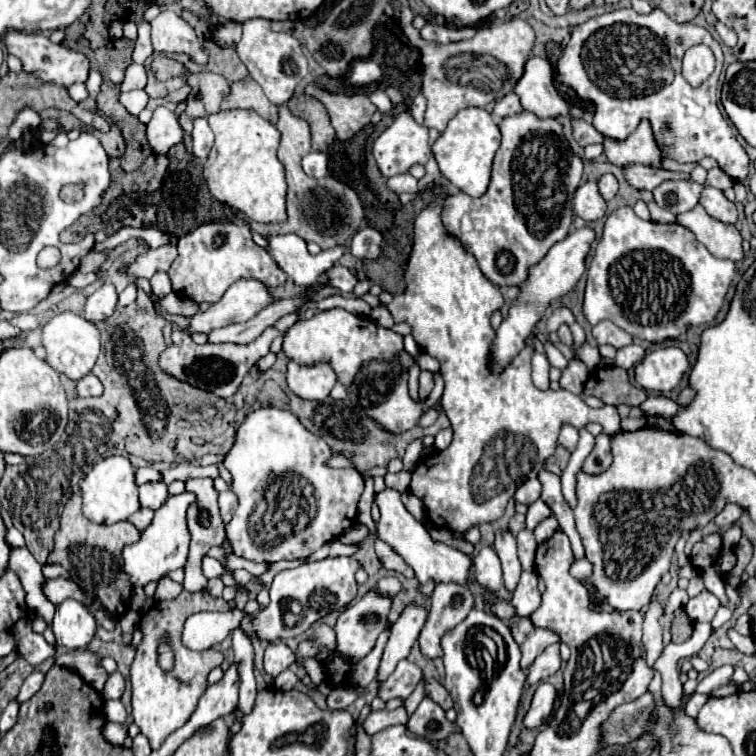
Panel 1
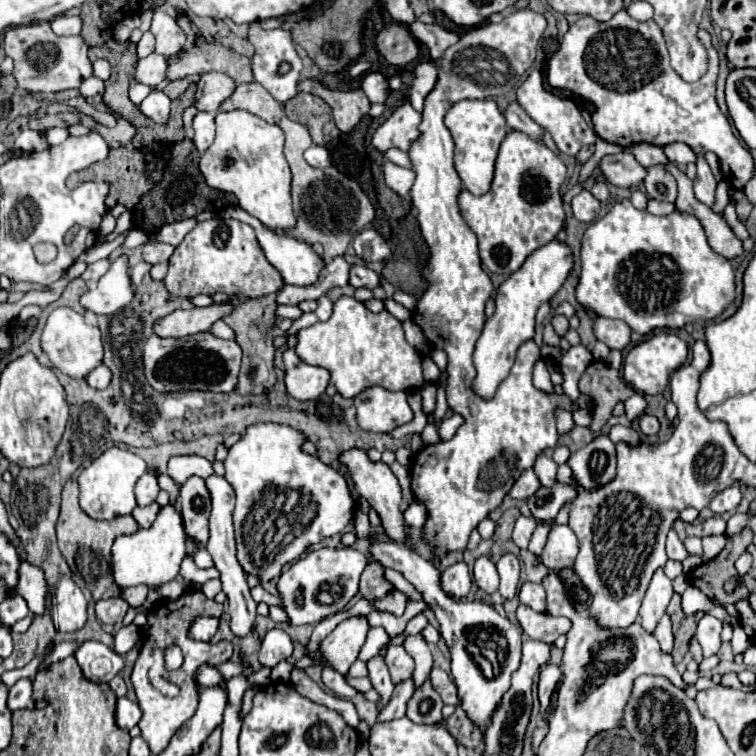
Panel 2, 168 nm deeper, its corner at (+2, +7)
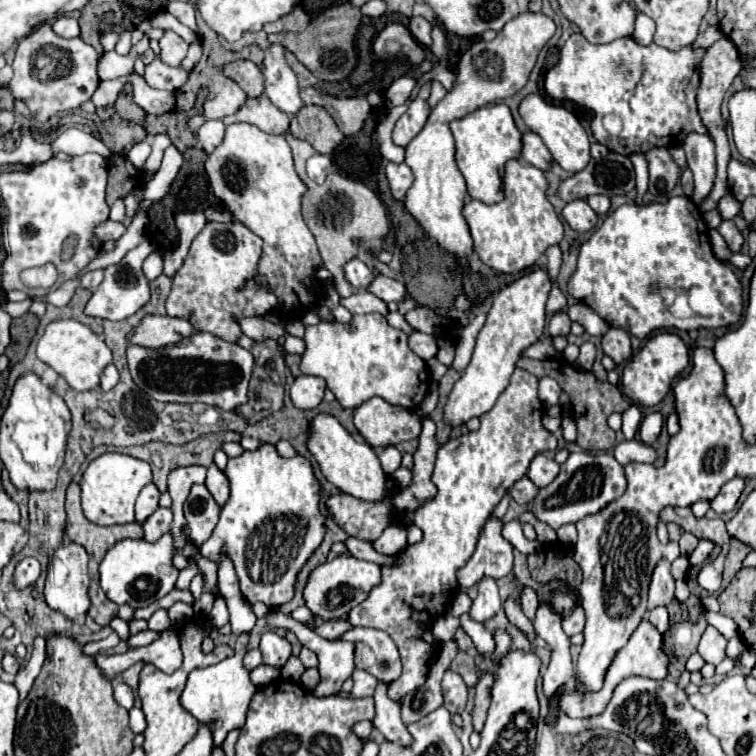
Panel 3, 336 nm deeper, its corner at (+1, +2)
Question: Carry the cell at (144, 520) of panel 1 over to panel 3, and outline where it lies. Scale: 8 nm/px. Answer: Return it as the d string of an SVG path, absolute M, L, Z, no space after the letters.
M158 508L152 516L148 516L142 522L144 538L148 542L156 542L164 532L170 532L170 524L172 524L172 510L170 508Z

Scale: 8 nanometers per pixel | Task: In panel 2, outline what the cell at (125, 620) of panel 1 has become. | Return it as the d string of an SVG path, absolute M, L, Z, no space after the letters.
M135 625L121 627L121 629L117 629L117 633L115 633L115 651L119 651L121 655L125 655L127 651L131 651L131 649L135 647L137 641L141 641L141 637L139 637L139 627L135 627Z

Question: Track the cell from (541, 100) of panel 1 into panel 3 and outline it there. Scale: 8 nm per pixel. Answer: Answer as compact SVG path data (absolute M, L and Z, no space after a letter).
M528 94L526 98L522 98L520 102L520 116L524 120L524 124L534 130L536 134L540 134L540 138L544 140L544 144L548 146L552 158L568 172L580 172L588 160L590 160L590 140L586 130L582 128L582 124L578 122L578 118L562 108L562 106L554 106L548 104L540 94Z

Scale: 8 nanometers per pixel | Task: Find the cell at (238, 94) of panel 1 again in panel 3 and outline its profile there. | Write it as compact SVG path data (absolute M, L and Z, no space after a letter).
M266 94L258 98L248 98L238 112L226 116L222 120L224 124L234 124L234 122L248 122L258 126L262 132L268 134L284 134L290 126L290 116L284 114L280 108L276 108Z

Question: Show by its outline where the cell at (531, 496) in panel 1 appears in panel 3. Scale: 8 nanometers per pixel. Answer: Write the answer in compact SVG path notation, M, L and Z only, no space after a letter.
M528 476L520 478L520 480L510 488L510 496L512 496L518 504L528 504L528 502L532 502L532 500L536 498L536 494L538 494L538 486L536 486Z

